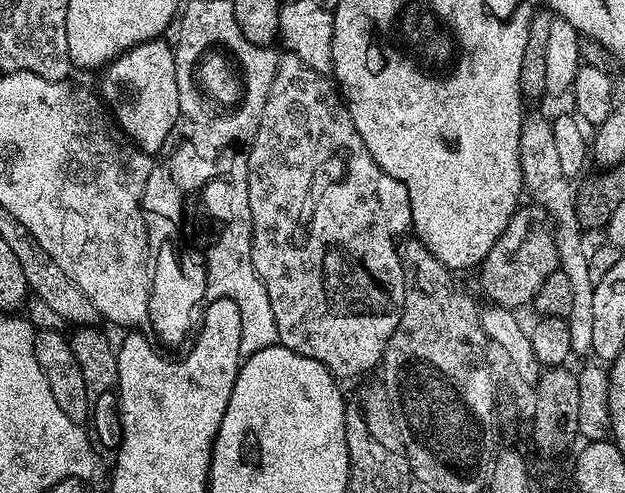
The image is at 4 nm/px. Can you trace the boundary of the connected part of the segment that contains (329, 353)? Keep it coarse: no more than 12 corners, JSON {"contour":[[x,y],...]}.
{"contour":[[282,53],[248,143],[278,343],[338,380],[405,307],[338,87]]}

